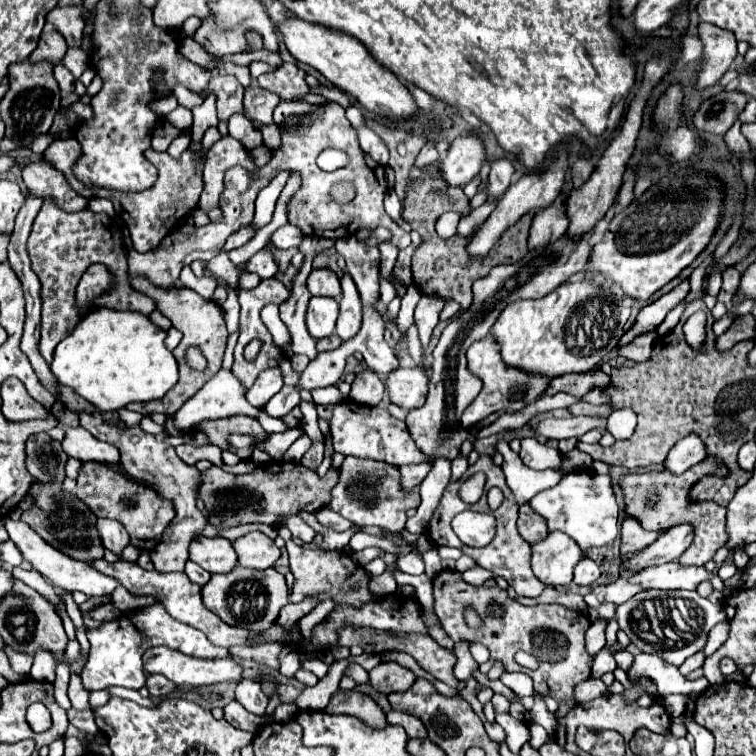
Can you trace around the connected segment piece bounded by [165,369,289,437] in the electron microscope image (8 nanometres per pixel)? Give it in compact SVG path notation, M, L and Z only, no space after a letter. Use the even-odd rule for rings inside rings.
M221 369L191 399L187 399L177 413L173 413L173 415L167 417L167 421L165 421L165 433L169 437L179 437L179 435L183 437L191 429L195 429L197 423L203 423L203 421L209 421L209 419L223 419L223 417L231 417L231 415L241 415L241 413L257 417L259 423L263 425L263 429L267 433L285 433L285 431L289 431L289 427L287 427L287 423L283 419L273 419L273 417L265 415L263 411L259 411L257 407L249 405L247 399L245 399L245 387L241 387L241 383L237 383L237 379L233 377L231 371Z

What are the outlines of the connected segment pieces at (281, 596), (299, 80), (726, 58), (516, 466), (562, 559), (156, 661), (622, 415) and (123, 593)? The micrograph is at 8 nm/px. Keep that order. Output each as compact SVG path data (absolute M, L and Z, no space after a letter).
M237 565L229 573L211 575L209 583L201 589L201 595L205 607L219 615L225 623L233 627L245 627L249 631L263 631L265 627L271 627L281 607L289 603L289 587L285 585L285 577L273 567L265 571L255 571Z
M283 63L275 71L269 71L257 79L261 89L279 95L281 101L301 101L309 95L309 85L305 83L305 71L293 63Z
M699 23L699 37L703 39L703 67L699 73L699 87L715 85L733 65L737 57L737 39L713 23Z
M497 441L495 451L503 455L503 473L507 477L507 485L515 495L517 505L527 503L537 495L539 491L545 491L549 487L555 487L559 483L559 473L557 471L533 471L523 465L519 455L511 451L507 441Z
M553 531L545 541L533 545L531 567L533 573L551 587L569 585L573 581L573 567L581 559L581 549L569 535Z
M155 647L145 653L145 671L163 675L175 685L213 685L223 681L239 681L241 665L229 659L193 659L167 647Z
M621 409L621 411L613 411L607 417L607 431L617 439L629 439L633 435L637 425L637 415L631 409Z
M119 587L119 591L113 593L111 599L113 599L113 607L119 609L119 611L139 609L139 607L145 607L145 605L151 605L153 603L153 597L151 595L133 595L125 587Z

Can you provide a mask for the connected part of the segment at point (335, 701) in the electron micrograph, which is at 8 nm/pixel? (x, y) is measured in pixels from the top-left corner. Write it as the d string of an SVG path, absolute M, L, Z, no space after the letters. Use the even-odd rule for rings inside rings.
M339 689L331 697L329 705L325 707L325 713L353 715L353 717L361 719L365 725L375 727L375 729L381 729L387 725L387 719L385 719L385 713L381 711L381 707L369 695L363 695L359 691L341 691Z

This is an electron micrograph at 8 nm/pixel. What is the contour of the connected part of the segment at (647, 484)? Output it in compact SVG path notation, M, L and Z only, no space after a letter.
M703 459L701 463L687 469L683 475L669 475L669 471L659 473L629 473L619 479L619 485L625 493L625 511L627 515L633 515L645 529L659 531L659 529L671 529L679 523L691 523L695 539L689 545L689 551L685 551L679 557L681 565L705 565L713 559L715 551L725 545L727 533L725 533L725 509L717 503L689 503L687 493L689 489L703 477L703 475L727 475L727 469L717 463L715 459Z

